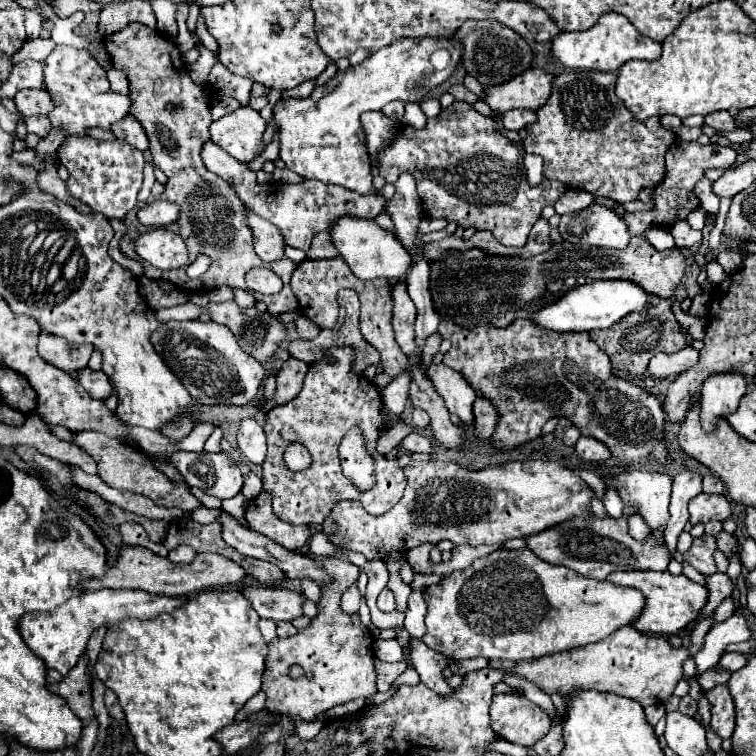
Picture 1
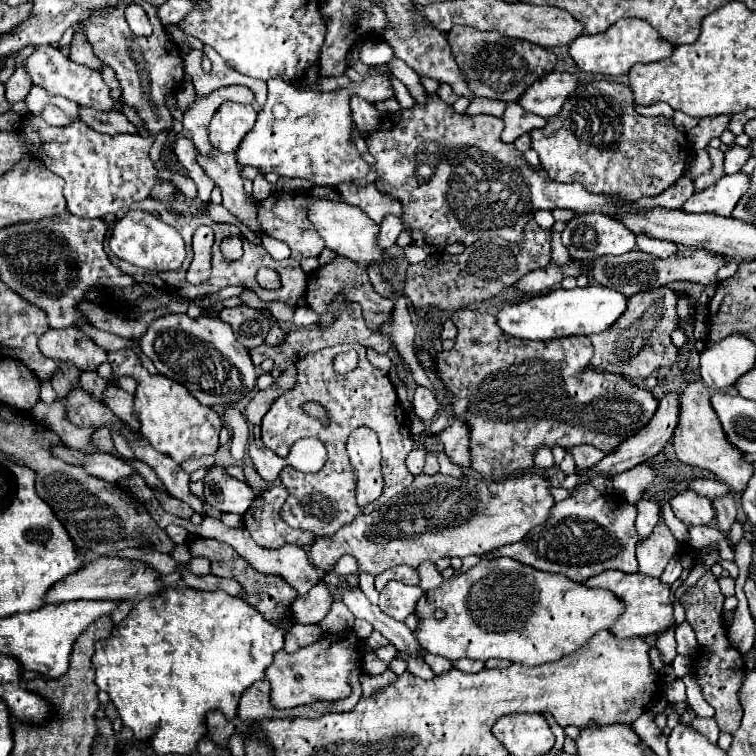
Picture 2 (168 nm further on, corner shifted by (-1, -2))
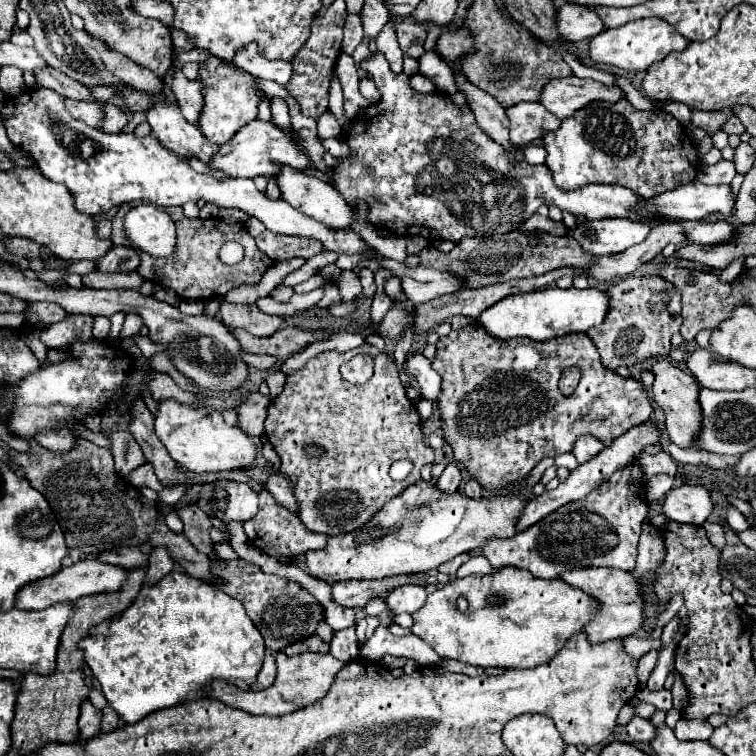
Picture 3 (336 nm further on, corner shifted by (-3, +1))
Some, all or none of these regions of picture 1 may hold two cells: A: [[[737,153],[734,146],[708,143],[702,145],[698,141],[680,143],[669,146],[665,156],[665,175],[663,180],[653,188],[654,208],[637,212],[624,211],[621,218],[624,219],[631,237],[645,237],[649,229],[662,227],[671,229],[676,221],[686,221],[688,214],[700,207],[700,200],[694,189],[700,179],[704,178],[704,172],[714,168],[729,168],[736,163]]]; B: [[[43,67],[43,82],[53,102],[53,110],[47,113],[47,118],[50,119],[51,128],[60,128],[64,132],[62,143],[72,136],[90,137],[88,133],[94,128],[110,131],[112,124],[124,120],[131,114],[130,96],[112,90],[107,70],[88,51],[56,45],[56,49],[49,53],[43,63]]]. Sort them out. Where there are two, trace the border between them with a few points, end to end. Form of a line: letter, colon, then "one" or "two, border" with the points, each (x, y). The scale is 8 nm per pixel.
A: one
B: one

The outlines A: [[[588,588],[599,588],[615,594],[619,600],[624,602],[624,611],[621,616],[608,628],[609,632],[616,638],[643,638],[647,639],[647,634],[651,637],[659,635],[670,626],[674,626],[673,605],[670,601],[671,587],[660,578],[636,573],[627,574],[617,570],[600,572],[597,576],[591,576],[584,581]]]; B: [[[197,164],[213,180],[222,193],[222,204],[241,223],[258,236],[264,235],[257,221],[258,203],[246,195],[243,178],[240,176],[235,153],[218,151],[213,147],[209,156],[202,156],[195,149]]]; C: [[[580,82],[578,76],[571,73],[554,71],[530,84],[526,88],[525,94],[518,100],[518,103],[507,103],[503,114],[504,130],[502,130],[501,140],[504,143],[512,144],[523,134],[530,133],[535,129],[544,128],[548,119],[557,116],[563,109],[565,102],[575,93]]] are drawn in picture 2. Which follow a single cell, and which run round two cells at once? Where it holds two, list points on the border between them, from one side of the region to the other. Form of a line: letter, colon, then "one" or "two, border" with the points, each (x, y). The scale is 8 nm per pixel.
A: one
B: one
C: two, border (518, 102), (528, 111), (547, 119)

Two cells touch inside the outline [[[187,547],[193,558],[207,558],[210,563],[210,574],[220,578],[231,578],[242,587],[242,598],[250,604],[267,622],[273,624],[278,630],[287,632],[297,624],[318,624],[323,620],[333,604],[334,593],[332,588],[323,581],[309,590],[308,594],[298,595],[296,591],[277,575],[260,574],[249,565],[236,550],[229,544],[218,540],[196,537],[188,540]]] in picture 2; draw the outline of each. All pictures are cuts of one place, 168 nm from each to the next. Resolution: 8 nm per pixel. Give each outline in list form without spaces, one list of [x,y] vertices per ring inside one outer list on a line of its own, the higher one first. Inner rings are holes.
[[[196,537],[188,540],[187,547],[193,558],[207,558],[210,563],[210,574],[220,578],[231,578],[242,587],[242,598],[247,604],[250,604],[267,622],[273,624],[278,630],[287,632],[296,625],[293,619],[291,605],[294,599],[297,599],[298,593],[285,581],[277,575],[260,574],[249,565],[236,550],[229,544],[218,542],[218,540]]]
[[[319,581],[308,594],[297,595],[291,605],[293,619],[297,624],[318,624],[323,620],[333,604],[334,593],[327,584]]]

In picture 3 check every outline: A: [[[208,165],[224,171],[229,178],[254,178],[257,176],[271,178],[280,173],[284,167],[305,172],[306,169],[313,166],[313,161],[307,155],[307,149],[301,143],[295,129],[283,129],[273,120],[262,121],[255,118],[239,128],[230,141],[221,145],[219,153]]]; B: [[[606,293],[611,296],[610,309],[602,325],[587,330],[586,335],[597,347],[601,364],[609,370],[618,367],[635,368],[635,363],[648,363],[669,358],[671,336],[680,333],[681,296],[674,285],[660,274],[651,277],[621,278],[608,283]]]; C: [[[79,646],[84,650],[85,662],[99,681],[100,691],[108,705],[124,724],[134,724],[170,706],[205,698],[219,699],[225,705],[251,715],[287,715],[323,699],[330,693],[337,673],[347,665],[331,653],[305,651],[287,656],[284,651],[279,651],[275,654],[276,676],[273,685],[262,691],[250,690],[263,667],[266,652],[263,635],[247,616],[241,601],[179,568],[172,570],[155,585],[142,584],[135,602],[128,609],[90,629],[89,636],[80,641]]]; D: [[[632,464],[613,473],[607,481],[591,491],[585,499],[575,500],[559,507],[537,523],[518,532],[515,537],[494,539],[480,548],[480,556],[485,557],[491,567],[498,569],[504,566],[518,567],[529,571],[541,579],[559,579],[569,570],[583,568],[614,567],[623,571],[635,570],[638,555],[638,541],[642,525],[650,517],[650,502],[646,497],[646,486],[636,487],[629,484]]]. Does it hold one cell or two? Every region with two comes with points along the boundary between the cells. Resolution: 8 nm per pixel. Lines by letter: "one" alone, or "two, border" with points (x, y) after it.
A: one
B: one
C: two, border (249, 690), (242, 690), (231, 682), (216, 679), (207, 688), (209, 697)
D: one

